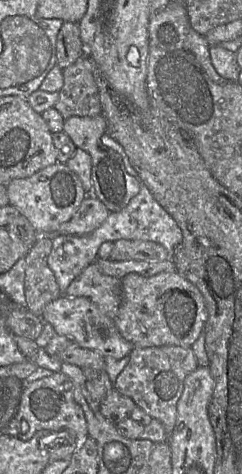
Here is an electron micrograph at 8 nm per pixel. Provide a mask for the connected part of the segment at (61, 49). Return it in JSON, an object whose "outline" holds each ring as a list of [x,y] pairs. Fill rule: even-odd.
{"outline":[[[63,22],[56,39],[57,66],[64,69],[85,56],[77,23]]]}

